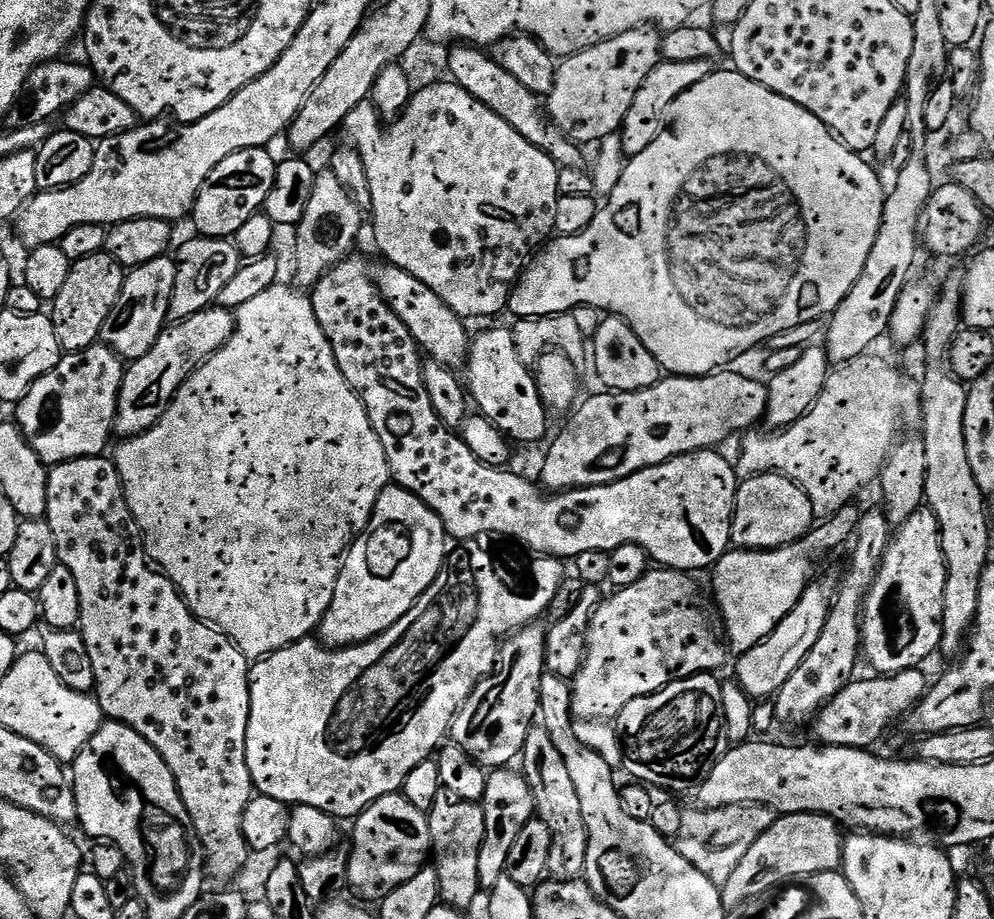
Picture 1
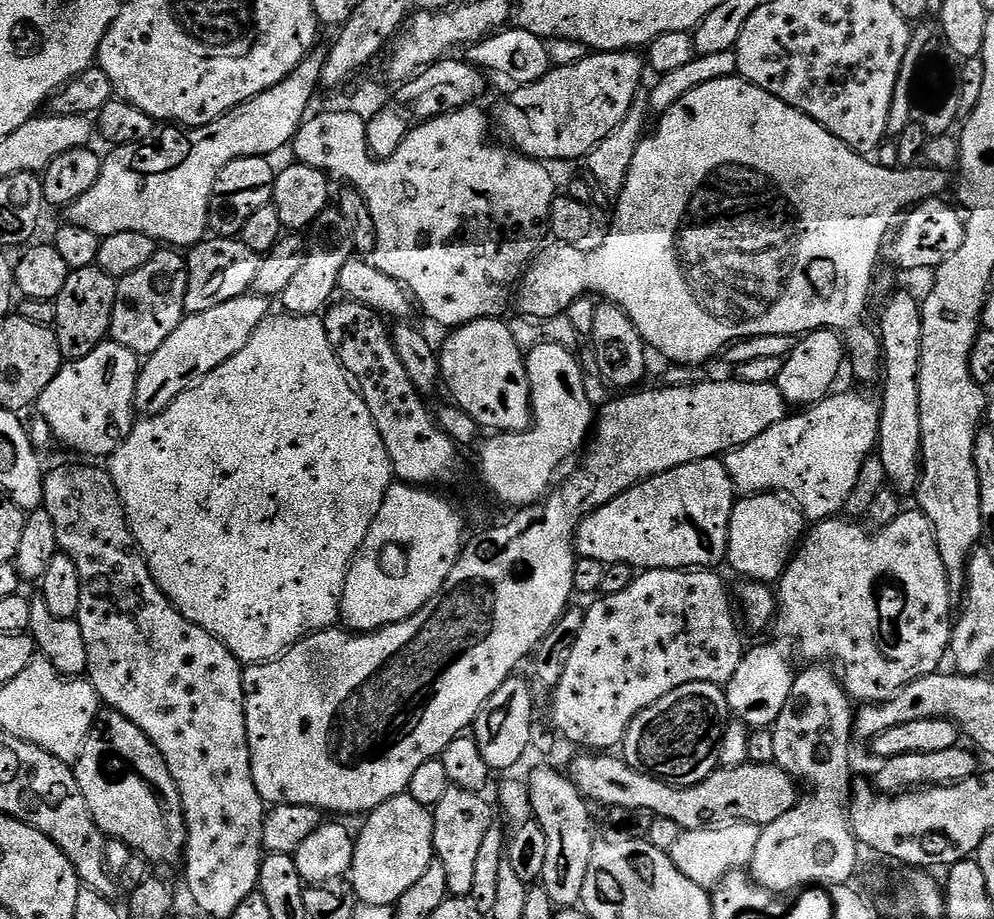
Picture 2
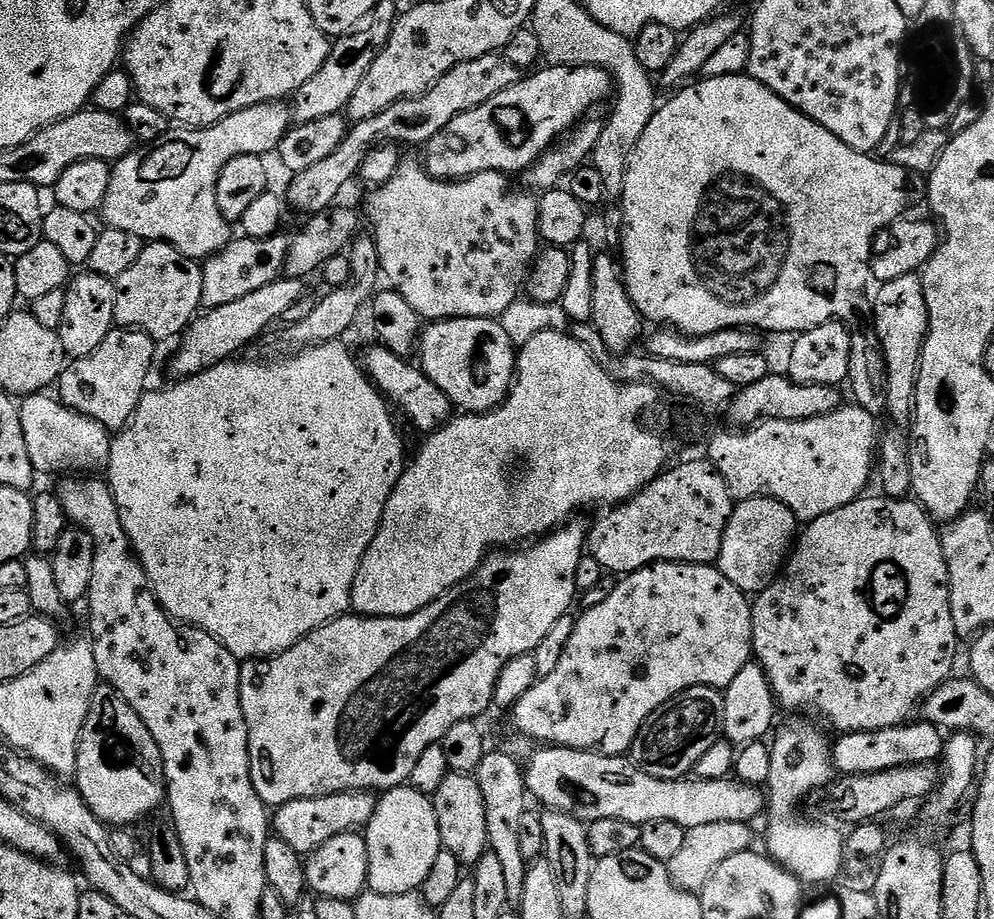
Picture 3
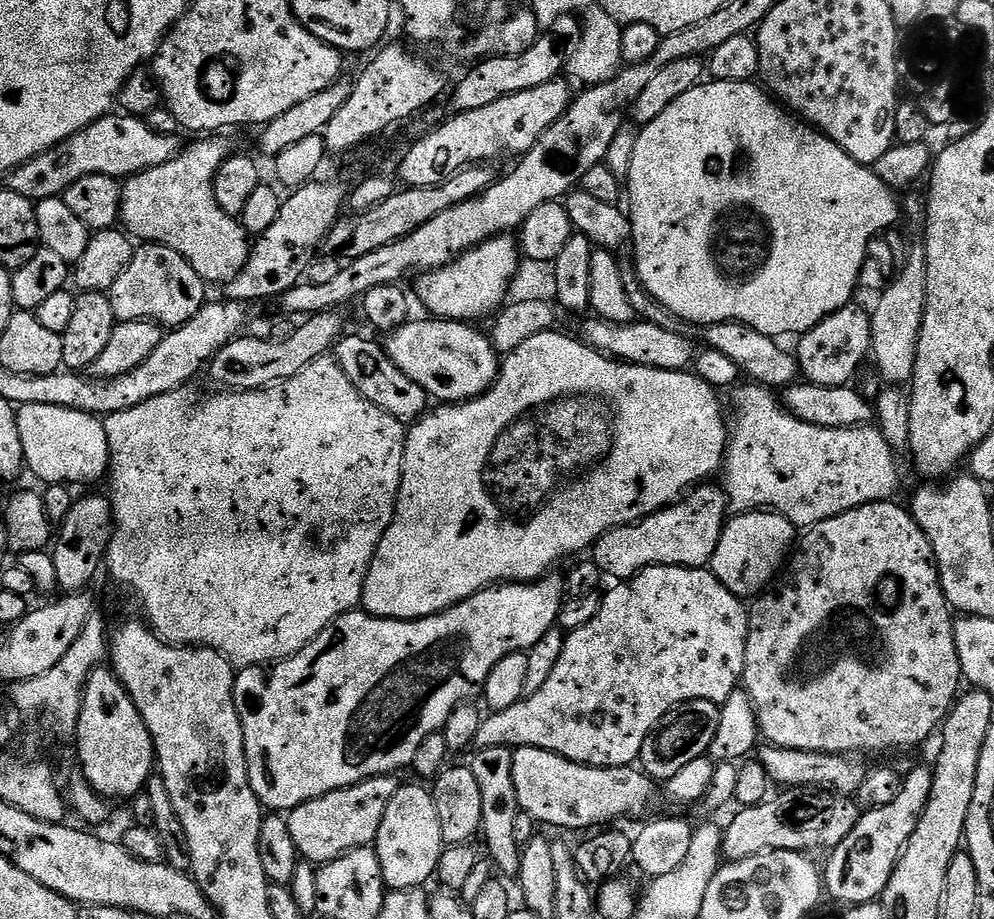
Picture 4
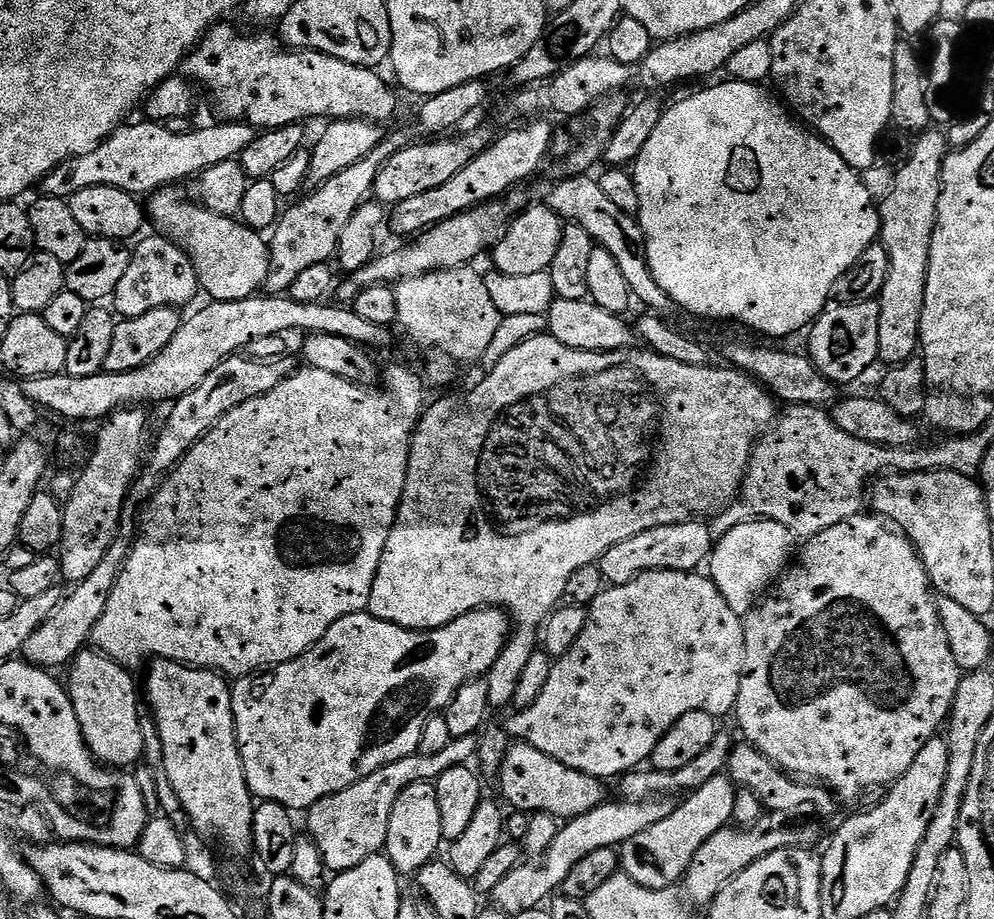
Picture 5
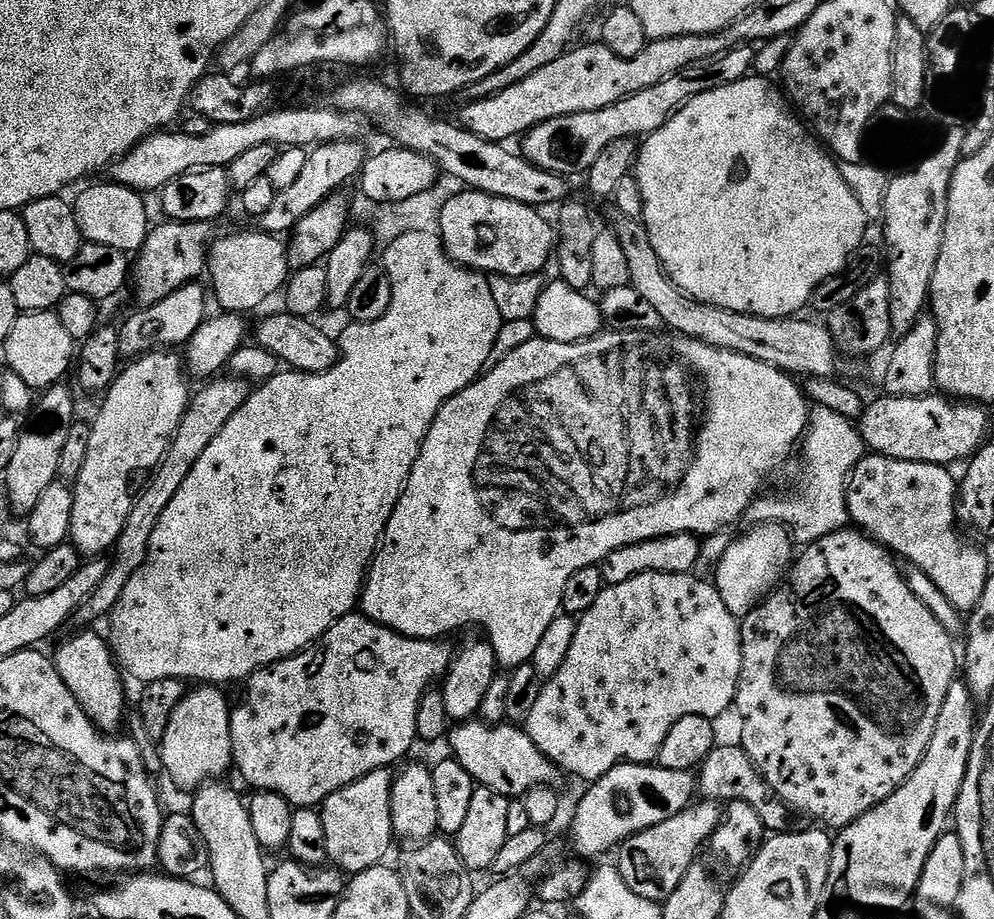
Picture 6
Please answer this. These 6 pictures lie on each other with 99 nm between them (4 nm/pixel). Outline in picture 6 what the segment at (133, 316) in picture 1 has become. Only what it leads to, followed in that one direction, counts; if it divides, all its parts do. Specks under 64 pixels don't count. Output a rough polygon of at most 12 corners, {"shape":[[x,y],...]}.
{"shape":[[163,222],[130,272],[140,308],[205,275],[215,223]]}

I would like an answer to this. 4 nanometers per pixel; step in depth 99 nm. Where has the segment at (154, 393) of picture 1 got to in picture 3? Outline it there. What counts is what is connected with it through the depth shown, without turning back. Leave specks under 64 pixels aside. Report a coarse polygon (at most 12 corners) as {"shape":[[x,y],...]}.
{"shape":[[281,278],[197,315],[177,377],[243,353],[290,306],[304,280]]}

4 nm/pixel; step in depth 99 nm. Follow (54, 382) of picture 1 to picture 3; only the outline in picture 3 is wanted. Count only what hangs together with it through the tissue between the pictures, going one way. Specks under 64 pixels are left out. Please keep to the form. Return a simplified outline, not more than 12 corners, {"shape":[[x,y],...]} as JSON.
{"shape":[[113,327],[58,381],[60,403],[109,433],[149,387],[157,341]]}

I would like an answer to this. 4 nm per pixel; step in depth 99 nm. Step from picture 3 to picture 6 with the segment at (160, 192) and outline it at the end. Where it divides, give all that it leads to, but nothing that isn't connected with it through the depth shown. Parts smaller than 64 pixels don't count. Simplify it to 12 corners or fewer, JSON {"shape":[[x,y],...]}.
{"shape":[[221,235],[206,276],[225,313],[249,314],[288,283],[285,241]]}

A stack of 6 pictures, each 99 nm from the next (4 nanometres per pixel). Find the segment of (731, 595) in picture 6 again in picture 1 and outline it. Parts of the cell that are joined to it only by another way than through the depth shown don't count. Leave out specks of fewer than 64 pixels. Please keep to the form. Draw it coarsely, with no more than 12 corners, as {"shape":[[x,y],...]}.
{"shape":[[780,472],[739,481],[737,549],[798,542],[818,513]]}

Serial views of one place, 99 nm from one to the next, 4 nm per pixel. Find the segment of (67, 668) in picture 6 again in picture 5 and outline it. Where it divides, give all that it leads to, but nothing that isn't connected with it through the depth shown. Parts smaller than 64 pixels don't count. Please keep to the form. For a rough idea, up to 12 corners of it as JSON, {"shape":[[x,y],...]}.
{"shape":[[81,650],[66,679],[86,746],[124,770],[144,755],[135,675]]}

